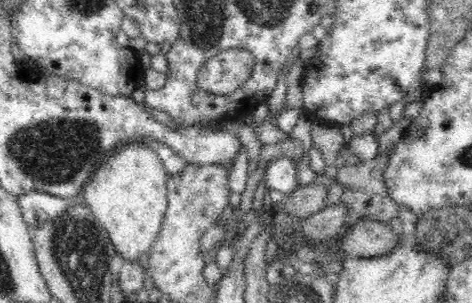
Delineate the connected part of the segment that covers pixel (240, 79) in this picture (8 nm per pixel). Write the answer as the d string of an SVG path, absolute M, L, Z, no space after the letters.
M246 49L220 51L202 67L197 85L206 95L230 96L250 79L254 63L256 60Z

